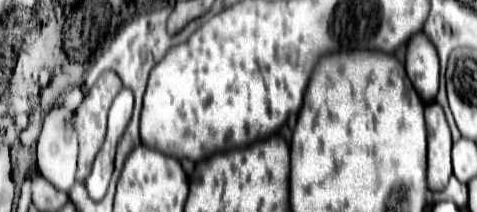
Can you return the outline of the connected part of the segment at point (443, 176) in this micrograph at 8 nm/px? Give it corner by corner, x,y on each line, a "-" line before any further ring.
438,103
426,105
428,189
442,191
452,175
452,136

